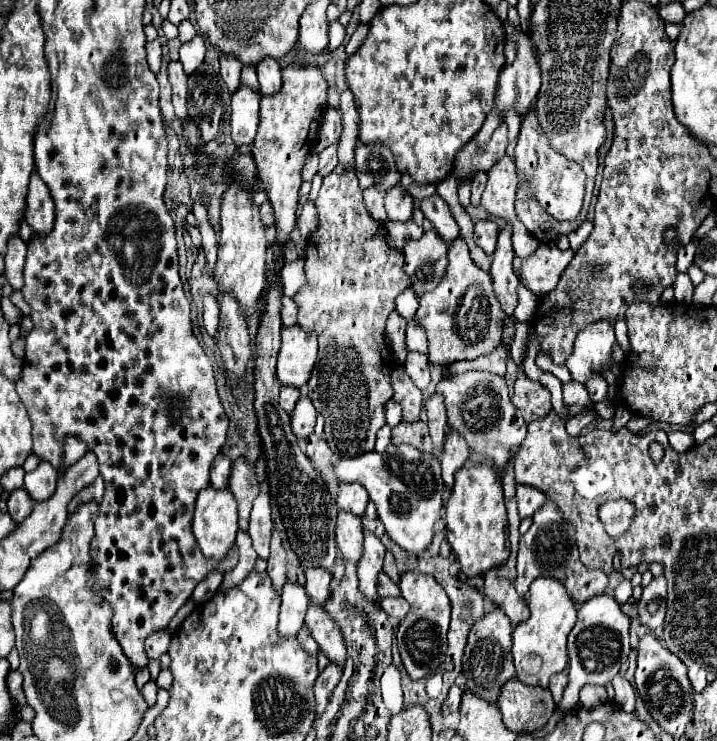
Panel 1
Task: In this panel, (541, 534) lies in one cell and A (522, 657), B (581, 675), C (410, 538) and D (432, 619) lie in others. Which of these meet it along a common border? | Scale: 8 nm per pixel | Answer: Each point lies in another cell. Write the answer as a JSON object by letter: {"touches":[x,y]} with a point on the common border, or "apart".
{"A":{"touches":[557,580]},"B":{"touches":[594,596]},"C":"apart","D":"apart"}

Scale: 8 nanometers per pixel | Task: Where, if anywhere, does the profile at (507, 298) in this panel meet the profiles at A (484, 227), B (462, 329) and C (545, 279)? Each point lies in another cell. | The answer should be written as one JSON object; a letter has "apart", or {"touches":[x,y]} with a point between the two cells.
{"A":{"touches":[496,243]},"B":{"touches":[496,295]},"C":{"touches":[513,270]}}

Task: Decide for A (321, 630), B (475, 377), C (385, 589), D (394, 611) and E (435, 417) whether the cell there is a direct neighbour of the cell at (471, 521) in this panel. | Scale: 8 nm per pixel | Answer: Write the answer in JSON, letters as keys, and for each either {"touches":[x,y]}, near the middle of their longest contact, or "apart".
{"A":"apart","B":{"touches":[492,465]},"C":"apart","D":"apart","E":"apart"}

